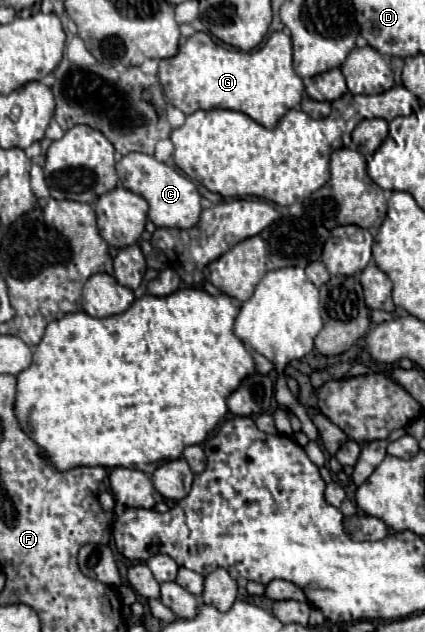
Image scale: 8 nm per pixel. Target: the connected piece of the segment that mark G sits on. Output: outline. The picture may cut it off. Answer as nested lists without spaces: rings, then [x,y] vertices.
[[[195,32],[191,38],[185,40],[185,44],[179,46],[177,56],[159,62],[159,82],[163,86],[165,96],[183,114],[193,114],[197,110],[211,110],[211,108],[229,108],[247,114],[265,128],[275,128],[277,122],[287,114],[287,110],[297,108],[301,104],[305,90],[303,80],[293,70],[293,44],[285,32],[273,32],[261,48],[251,52],[219,46],[211,40],[209,34]]]

